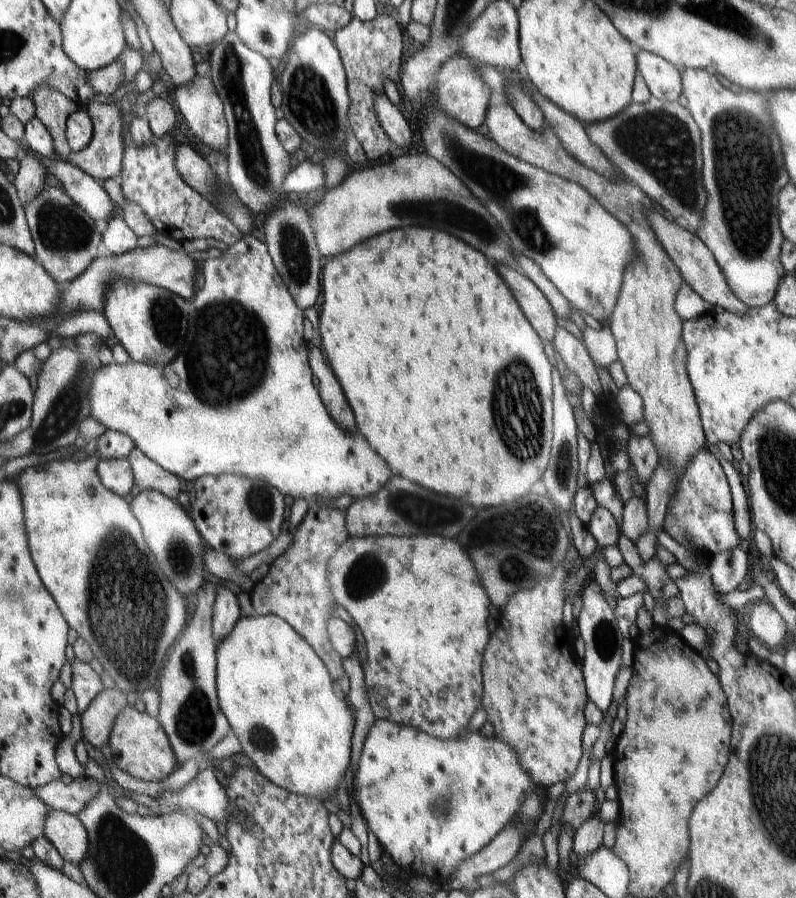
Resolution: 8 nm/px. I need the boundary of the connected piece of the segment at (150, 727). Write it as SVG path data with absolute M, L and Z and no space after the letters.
M129 705L116 716L112 732L110 732L108 747L110 747L113 762L118 768L146 782L150 780L162 782L178 767L168 736L164 728L160 726L158 719L146 712L141 713Z

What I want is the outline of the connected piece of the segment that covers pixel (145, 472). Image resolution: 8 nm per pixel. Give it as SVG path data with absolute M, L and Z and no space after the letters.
M138 448L132 450L127 459L133 471L135 484L140 490L157 490L176 501L180 491L187 487L178 476L150 460Z

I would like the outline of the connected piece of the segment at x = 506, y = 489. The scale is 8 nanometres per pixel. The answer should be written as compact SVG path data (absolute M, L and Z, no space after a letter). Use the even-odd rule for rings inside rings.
M410 226L410 228L398 228L398 230L384 232L384 234L380 234L380 236L374 236L374 238L370 238L370 240L364 240L362 244L358 244L358 246L350 248L346 254L341 252L336 256L331 257L328 262L323 264L323 269L321 272L321 294L324 295L324 300L322 304L322 311L319 313L319 331L321 340L324 342L324 348L326 348L326 358L330 360L332 372L336 374L336 378L338 378L338 382L340 382L342 390L344 390L344 396L346 396L346 398L348 398L348 402L350 402L350 408L352 408L352 412L354 412L354 418L356 418L356 426L358 426L358 430L360 430L360 432L362 432L362 436L370 442L372 450L374 450L376 454L380 454L380 456L386 460L386 464L392 468L392 472L402 474L402 476L406 476L408 480L412 480L412 482L416 482L416 484L422 484L422 486L426 486L426 488L430 488L430 490L444 492L444 494L448 492L450 496L462 498L462 500L470 502L472 506L484 506L484 508L486 508L486 506L498 506L498 504L504 504L504 502L512 502L512 500L516 500L516 498L520 498L520 496L528 494L528 492L530 492L530 488L532 488L532 484L534 484L536 480L541 480L540 476L546 472L546 467L548 466L548 461L550 460L550 449L553 439L553 364L550 363L550 360L544 353L542 339L538 336L538 334L536 334L536 331L532 328L532 325L528 322L528 319L520 310L516 299L512 296L512 292L508 290L508 286L504 284L504 280L502 280L502 278L500 278L500 274L496 272L493 262L490 264L490 262L488 262L488 258L486 258L482 252L474 250L470 244L466 244L466 242L462 242L462 240L454 238L452 234L448 234L448 232L444 232L444 230L434 230L434 228L426 228L426 226ZM512 362L518 366L518 370L512 370L512 368L510 368L510 366L512 366Z

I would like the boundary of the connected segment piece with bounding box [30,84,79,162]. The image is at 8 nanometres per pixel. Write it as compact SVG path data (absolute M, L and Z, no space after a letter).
M46 84L36 86L36 90L30 94L30 100L34 102L36 117L50 133L54 154L59 155L58 160L68 162L72 150L66 140L66 121L70 114L79 109L78 103Z

